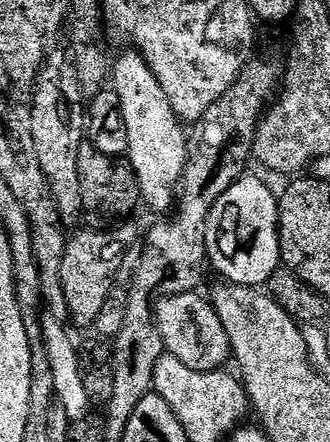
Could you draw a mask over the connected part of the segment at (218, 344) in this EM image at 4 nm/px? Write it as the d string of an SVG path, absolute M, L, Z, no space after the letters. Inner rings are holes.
M197 291L179 293L160 300L156 308L157 328L165 341L166 352L179 357L179 361L183 361L187 369L219 371L226 366L225 362L230 362L227 329L223 329L219 313L206 296L204 299Z

